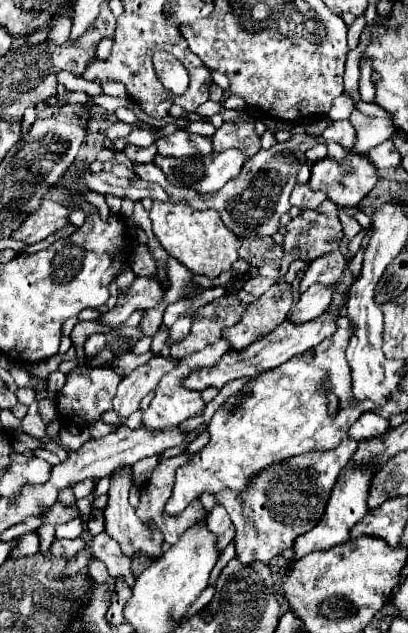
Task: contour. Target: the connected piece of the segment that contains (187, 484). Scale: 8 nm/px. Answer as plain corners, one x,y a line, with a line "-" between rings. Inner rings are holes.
340,317
336,333
330,339
324,339
316,349
296,355
280,365
280,369
268,369
252,379
246,385
250,395
240,397
240,401
232,405
232,413
222,405
210,421
212,437
208,445
202,451
194,453
182,467
178,467
170,505
176,509
186,509
206,491
212,495
218,495
224,489
244,493
260,471
288,457
312,451
328,451
340,445
360,413
374,409
368,401
358,401
356,407
350,407
348,403
352,397
350,367
344,355
348,341
350,321
346,317
-
324,375
330,375
328,387
340,399
340,413
334,417
328,415
328,399
320,391
320,381

